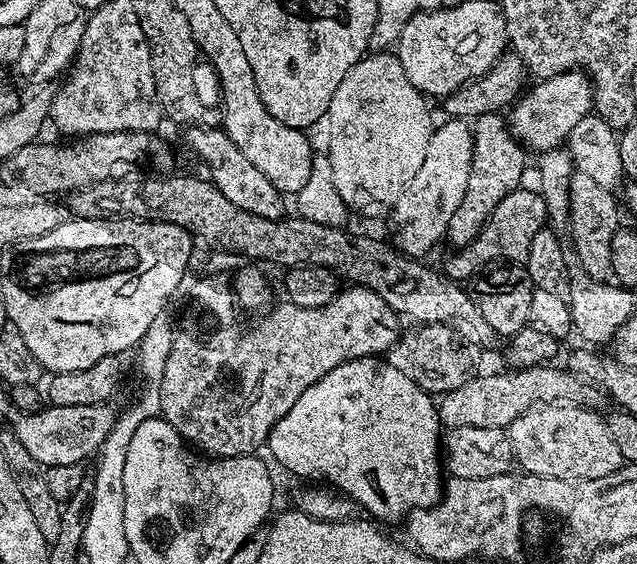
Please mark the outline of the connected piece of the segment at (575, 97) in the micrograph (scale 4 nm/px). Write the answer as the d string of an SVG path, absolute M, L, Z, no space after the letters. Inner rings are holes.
M574 69L564 71L550 79L540 80L527 95L522 94L521 103L521 131L520 134L529 138L528 146L534 147L537 153L544 153L560 147L568 140L572 130L579 125L594 110L593 85L584 70Z

